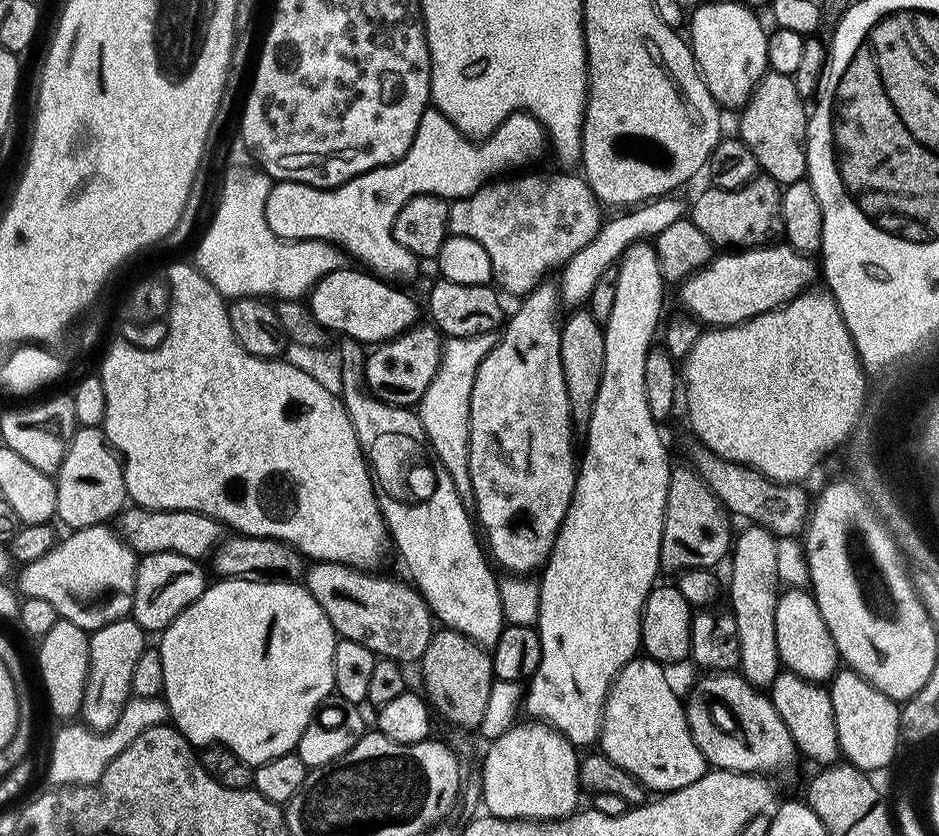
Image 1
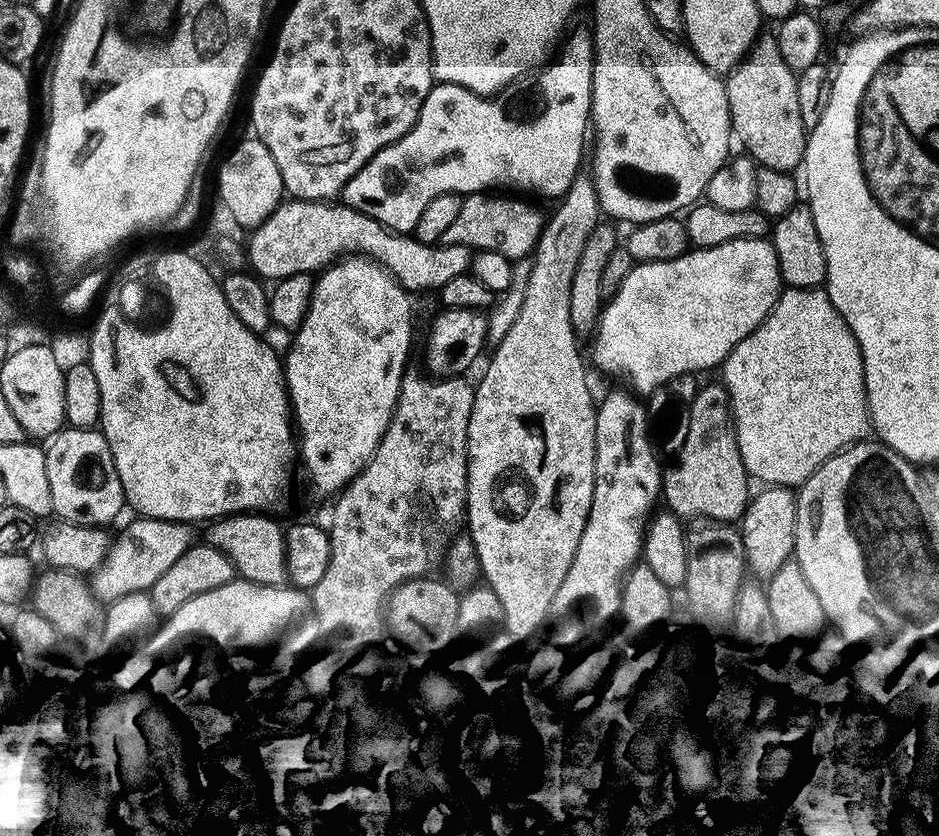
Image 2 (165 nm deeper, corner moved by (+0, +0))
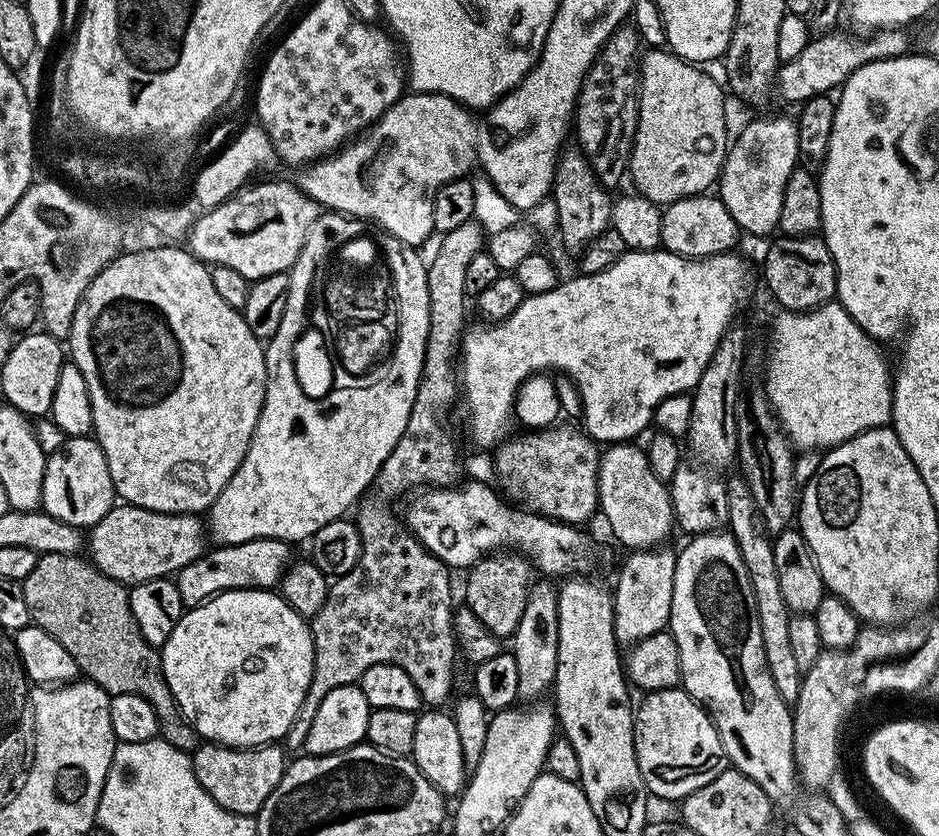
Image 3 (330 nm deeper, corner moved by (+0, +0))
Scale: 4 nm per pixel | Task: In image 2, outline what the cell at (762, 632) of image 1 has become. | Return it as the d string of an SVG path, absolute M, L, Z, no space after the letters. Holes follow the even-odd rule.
M764 486L761 492L751 497L748 509L744 511L739 525L740 536L744 539L744 558L749 569L757 577L774 575L787 561L793 559L796 551L796 498L792 488Z

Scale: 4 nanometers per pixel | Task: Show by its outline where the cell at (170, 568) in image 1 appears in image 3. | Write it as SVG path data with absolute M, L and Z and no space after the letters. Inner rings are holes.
M251 540L241 544L213 547L213 552L212 549L205 551L203 556L190 562L190 566L176 573L174 579L180 601L185 609L190 609L211 600L219 592L233 592L243 588L275 589L288 571L288 548L289 545L282 540Z

